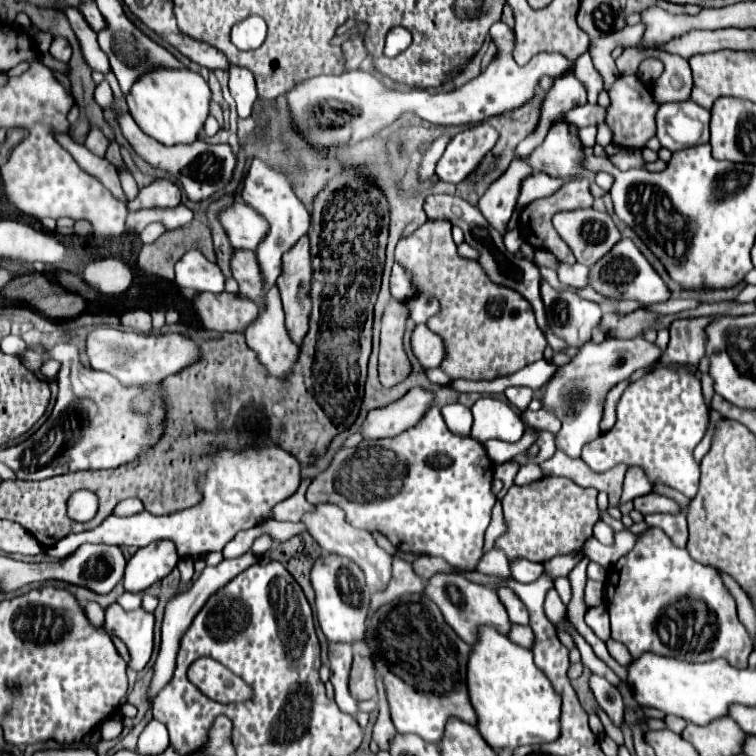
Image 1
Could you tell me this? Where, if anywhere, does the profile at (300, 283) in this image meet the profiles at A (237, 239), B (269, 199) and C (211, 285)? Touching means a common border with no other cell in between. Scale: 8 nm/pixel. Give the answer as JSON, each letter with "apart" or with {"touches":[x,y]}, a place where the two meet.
{"A":"apart","B":{"touches":[284,254]},"C":"apart"}

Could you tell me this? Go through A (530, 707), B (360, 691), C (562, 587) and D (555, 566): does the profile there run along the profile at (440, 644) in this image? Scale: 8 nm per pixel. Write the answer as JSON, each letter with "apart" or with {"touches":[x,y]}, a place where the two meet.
{"A":{"touches":[467,687]},"B":{"touches":[373,664]},"C":"apart","D":"apart"}

